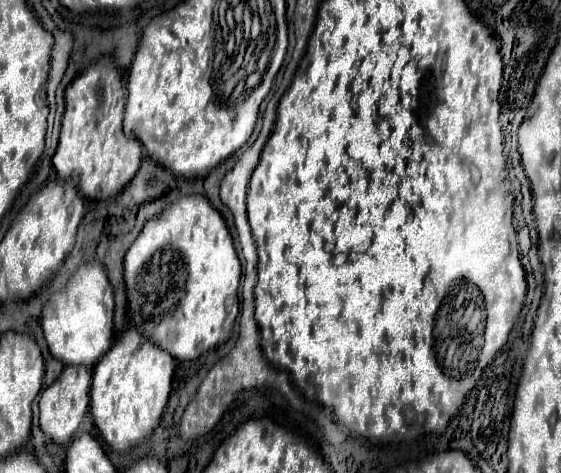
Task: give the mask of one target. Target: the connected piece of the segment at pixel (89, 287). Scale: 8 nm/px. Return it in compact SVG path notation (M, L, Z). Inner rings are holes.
M81 265L69 279L67 287L53 295L45 305L41 325L49 351L55 359L65 365L83 365L93 369L113 343L113 289L103 265Z

